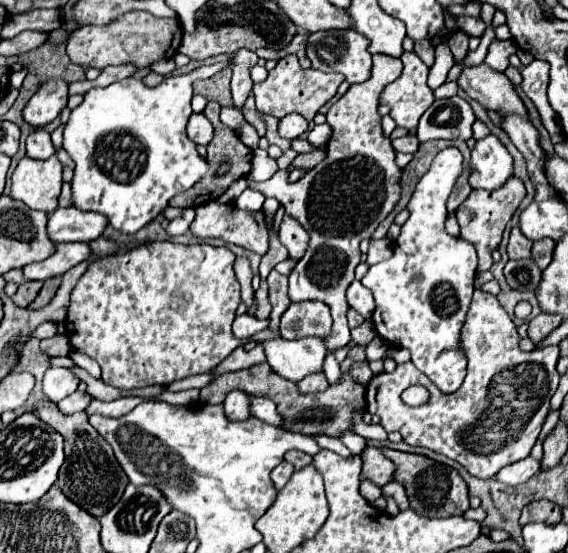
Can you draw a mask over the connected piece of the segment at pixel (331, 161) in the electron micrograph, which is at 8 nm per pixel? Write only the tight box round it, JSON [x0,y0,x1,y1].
[247,53,401,349]

